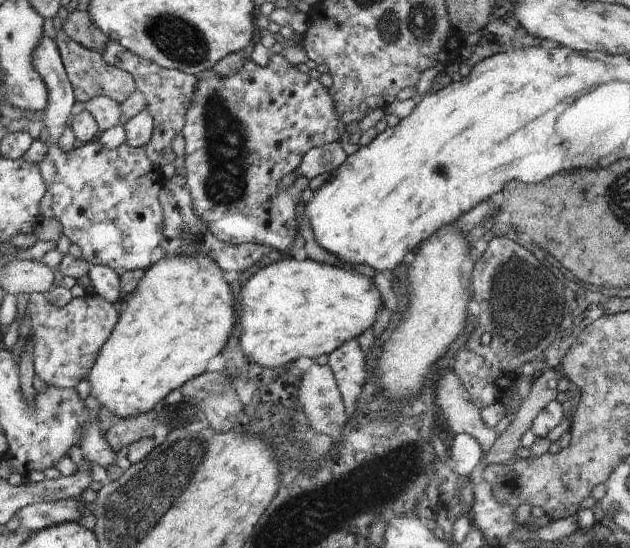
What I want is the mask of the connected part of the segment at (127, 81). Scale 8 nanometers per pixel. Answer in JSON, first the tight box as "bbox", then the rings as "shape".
{"bbox":[54,29,136,103],"shape":[[[56,29],[56,31],[54,40],[56,41],[62,64],[71,82],[74,98],[77,102],[85,103],[97,96],[107,96],[113,99],[113,101],[121,103],[129,97],[129,94],[136,90],[135,80],[128,71],[108,64],[99,52],[90,50],[84,45],[73,41],[63,29],[59,31]]]}

